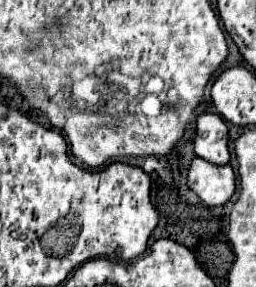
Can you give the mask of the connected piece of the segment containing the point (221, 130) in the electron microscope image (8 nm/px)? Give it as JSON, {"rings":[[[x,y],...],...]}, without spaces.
{"rings":[[[202,114],[198,116],[198,132],[194,138],[194,150],[200,158],[210,160],[212,164],[228,164],[230,150],[228,150],[228,126],[216,114]]]}

